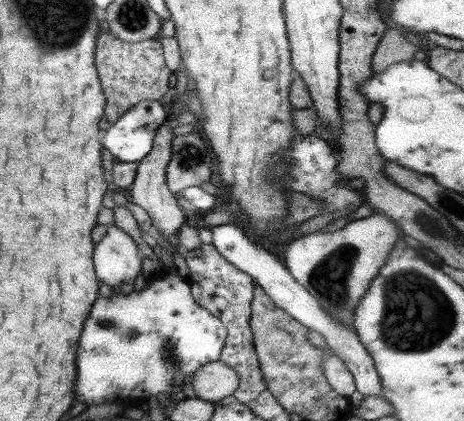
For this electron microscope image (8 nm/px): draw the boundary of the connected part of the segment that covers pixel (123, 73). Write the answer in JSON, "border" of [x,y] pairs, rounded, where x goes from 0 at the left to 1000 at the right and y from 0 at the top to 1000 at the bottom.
{"border":[[[213,76],[205,102],[203,154],[216,207],[226,230],[224,273],[211,292],[216,306],[233,306],[274,259],[291,245],[336,240],[362,216],[366,166],[351,143],[351,121],[341,90],[313,93],[297,102],[259,97],[233,76]]]}

